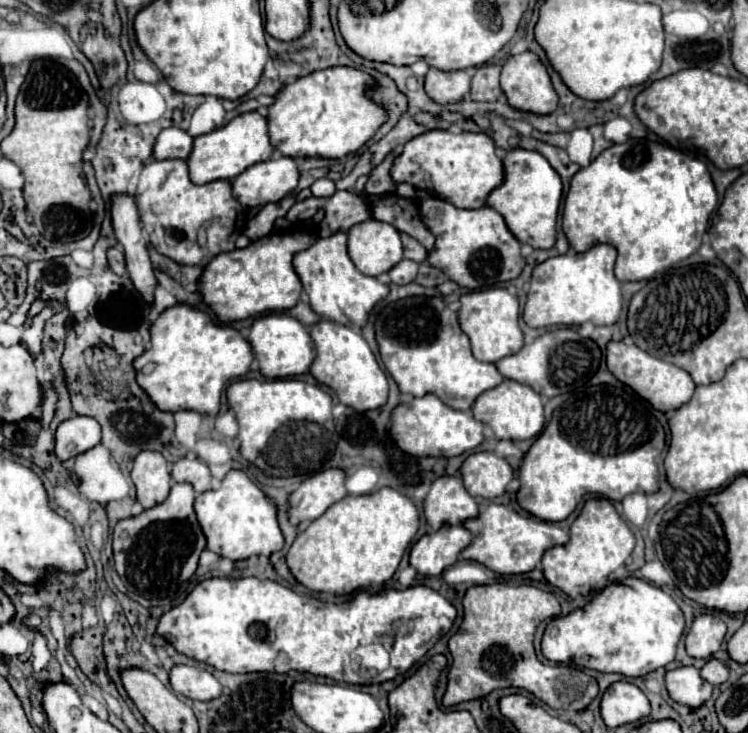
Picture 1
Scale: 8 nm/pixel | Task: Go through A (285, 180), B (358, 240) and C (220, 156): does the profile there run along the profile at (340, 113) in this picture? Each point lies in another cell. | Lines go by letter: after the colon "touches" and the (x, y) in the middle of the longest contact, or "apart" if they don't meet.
A: touches (286, 155)
B: apart
C: touches (268, 137)

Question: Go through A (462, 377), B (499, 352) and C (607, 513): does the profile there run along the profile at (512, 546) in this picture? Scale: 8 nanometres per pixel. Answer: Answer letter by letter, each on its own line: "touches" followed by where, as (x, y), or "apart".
A: apart
B: apart
C: touches (554, 546)

